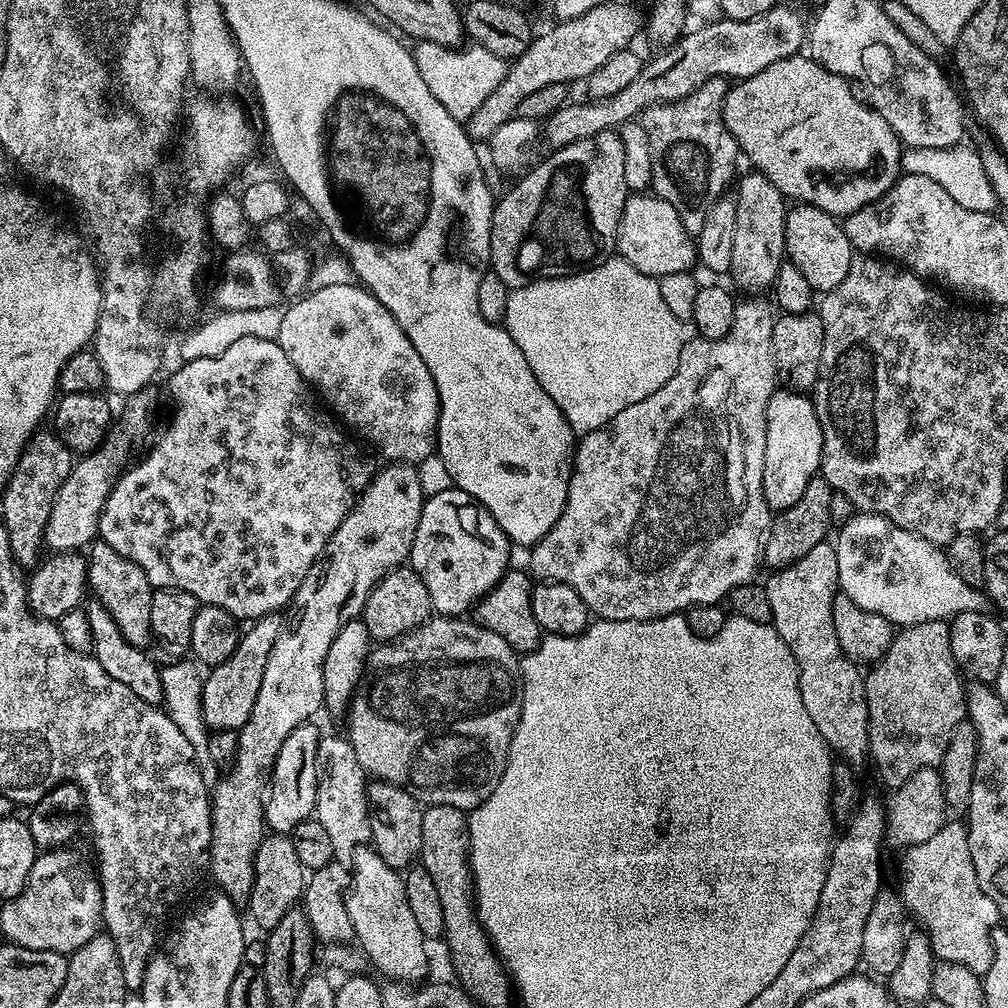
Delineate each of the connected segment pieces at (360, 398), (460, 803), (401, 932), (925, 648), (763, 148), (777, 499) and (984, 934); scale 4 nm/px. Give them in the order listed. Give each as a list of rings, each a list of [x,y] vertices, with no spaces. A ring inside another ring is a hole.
[[[355,283],[318,288],[289,304],[292,305],[283,309],[278,343],[286,350],[286,358],[294,362],[298,374],[302,374],[313,389],[320,388],[319,395],[332,403],[331,411],[354,431],[361,432],[385,456],[385,461],[416,466],[433,455],[436,423],[440,417],[438,390],[434,378],[430,378],[430,370],[426,370],[426,362],[418,358],[418,350],[414,350],[390,310],[386,310],[367,288]]]
[[[436,614],[425,624],[418,625],[414,631],[406,633],[400,639],[377,643],[369,652],[364,674],[356,686],[356,692],[352,695],[352,702],[346,713],[346,719],[348,719],[346,739],[354,746],[354,754],[358,754],[358,762],[362,762],[369,777],[385,780],[406,790],[424,806],[441,804],[471,810],[486,802],[490,794],[494,794],[494,786],[498,786],[502,778],[502,770],[506,770],[506,758],[510,754],[510,742],[514,738],[514,730],[520,721],[523,701],[522,660],[516,651],[506,642],[502,642],[498,634],[490,634],[490,630],[486,630],[471,619]]]
[[[365,846],[359,848],[354,854],[350,865],[350,883],[346,899],[350,922],[354,922],[355,939],[362,949],[367,963],[371,967],[373,964],[382,975],[388,976],[384,978],[392,982],[423,981],[427,977],[424,975],[428,972],[428,952],[424,949],[426,941],[422,930],[418,930],[418,921],[414,919],[414,913],[411,912],[410,906],[406,902],[404,877],[397,869],[386,866],[386,862],[382,862],[382,858],[376,853],[375,848]]]
[[[931,620],[930,622],[910,624],[901,627],[899,631],[893,635],[890,646],[886,650],[886,654],[882,659],[877,660],[875,664],[869,667],[864,676],[864,693],[866,694],[866,706],[868,707],[868,751],[870,753],[870,760],[876,763],[876,772],[880,775],[881,782],[888,787],[888,790],[901,788],[914,773],[921,772],[924,768],[936,768],[940,765],[942,758],[946,754],[946,746],[950,742],[950,734],[954,734],[956,727],[966,719],[968,710],[966,684],[962,679],[960,669],[956,666],[956,660],[952,656],[948,630],[949,625],[943,620]]]
[[[797,54],[774,62],[774,66],[766,66],[766,70],[762,70],[750,78],[733,83],[724,99],[724,125],[726,130],[730,130],[730,134],[736,139],[737,149],[743,155],[744,152],[748,155],[748,160],[752,163],[749,165],[755,171],[762,173],[789,201],[812,204],[818,210],[828,212],[837,218],[843,218],[862,210],[862,206],[882,198],[882,194],[886,194],[886,190],[892,188],[902,172],[900,167],[902,145],[899,138],[894,134],[890,122],[886,122],[886,118],[882,118],[882,114],[878,114],[876,109],[865,103],[863,99],[860,101],[852,93],[852,88],[853,85],[845,80],[843,76],[826,70],[819,62],[813,60],[811,55]]]
[[[777,390],[773,392],[770,402],[766,406],[766,454],[762,466],[762,490],[769,509],[777,513],[786,511],[798,498],[802,498],[806,486],[820,470],[822,458],[822,426],[818,422],[816,405],[811,399],[808,400],[800,390]]]
[[[945,822],[926,842],[903,849],[898,895],[905,909],[917,920],[937,961],[958,962],[977,974],[990,970],[992,931],[1001,923],[998,906],[982,890],[970,858],[967,823]]]

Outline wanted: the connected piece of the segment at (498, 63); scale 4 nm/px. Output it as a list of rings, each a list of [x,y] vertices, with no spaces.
[[[422,40],[415,47],[414,55],[422,82],[430,86],[430,94],[434,94],[434,98],[438,98],[438,102],[442,102],[454,117],[459,117],[460,112],[471,113],[494,92],[508,73],[509,65],[502,58],[479,46],[447,48],[433,40]]]

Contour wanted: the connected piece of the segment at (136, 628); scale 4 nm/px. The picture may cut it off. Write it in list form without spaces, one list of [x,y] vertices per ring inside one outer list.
[[[103,542],[93,543],[87,549],[86,559],[88,561],[88,588],[96,591],[93,592],[95,599],[99,600],[102,606],[106,606],[106,610],[110,610],[110,618],[114,618],[114,622],[118,622],[118,630],[122,630],[122,638],[126,638],[126,642],[130,642],[130,646],[147,649],[153,643],[150,602],[154,589],[152,583],[146,578],[146,574],[129,556],[118,554],[118,550],[114,550],[114,546]]]

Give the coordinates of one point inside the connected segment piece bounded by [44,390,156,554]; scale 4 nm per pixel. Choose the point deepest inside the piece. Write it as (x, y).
(74, 523)

